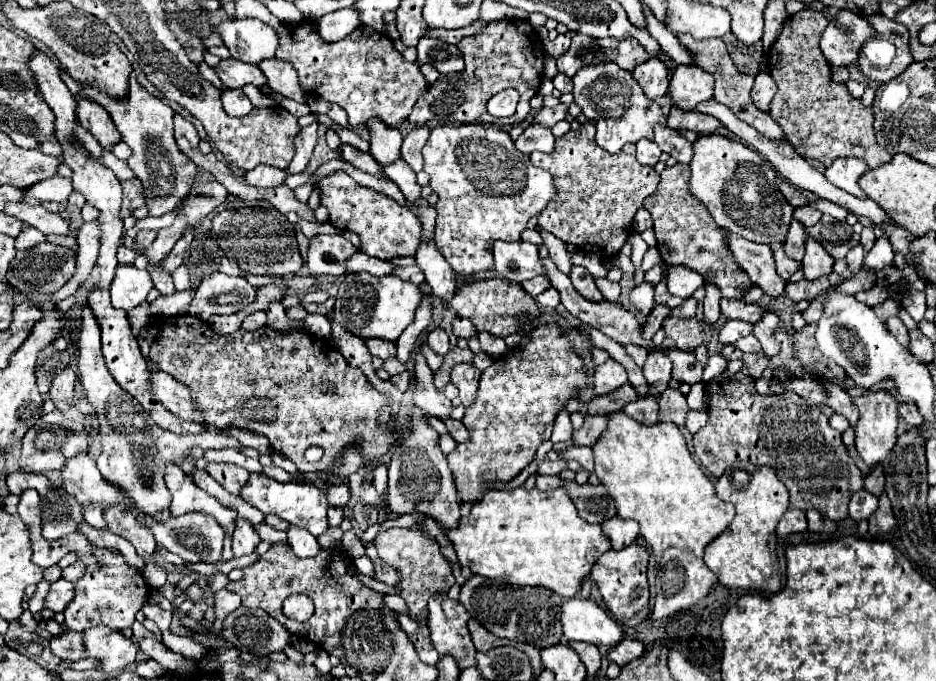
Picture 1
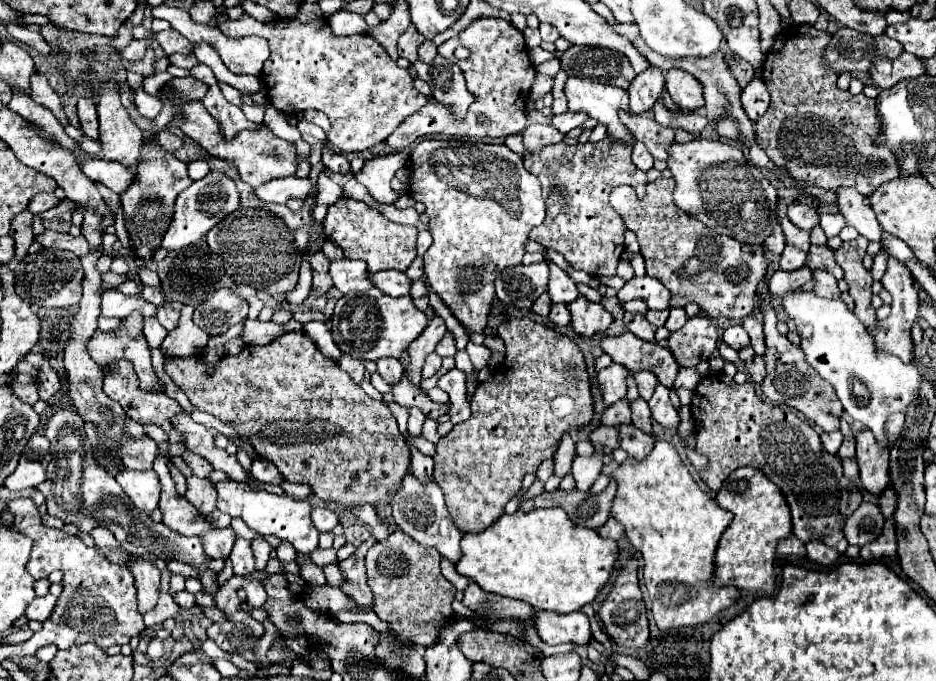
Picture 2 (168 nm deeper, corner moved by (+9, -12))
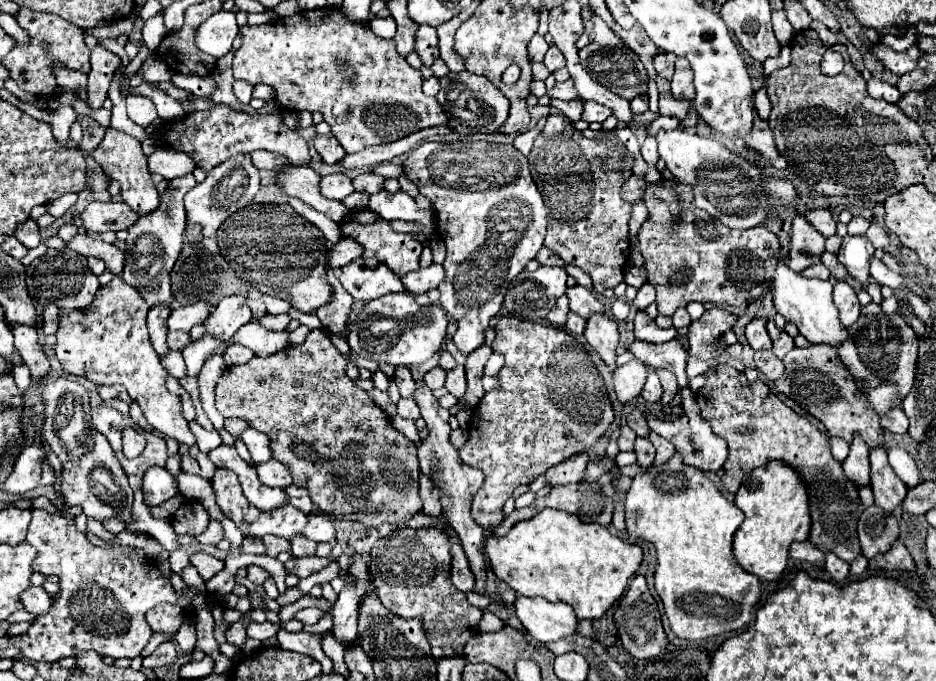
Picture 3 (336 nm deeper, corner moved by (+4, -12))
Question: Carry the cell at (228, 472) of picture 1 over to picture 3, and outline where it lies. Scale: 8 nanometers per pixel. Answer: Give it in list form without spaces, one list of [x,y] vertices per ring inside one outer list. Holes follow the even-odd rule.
[[[116,276],[110,284],[98,288],[94,302],[88,308],[62,310],[54,352],[62,368],[70,374],[86,378],[94,384],[122,384],[130,398],[142,408],[154,430],[174,438],[180,444],[194,446],[196,438],[182,416],[182,400],[166,388],[168,372],[162,368],[150,342],[146,314],[148,304],[140,292]]]

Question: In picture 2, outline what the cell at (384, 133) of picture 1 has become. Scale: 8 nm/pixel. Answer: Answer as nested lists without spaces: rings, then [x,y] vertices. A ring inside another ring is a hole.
[[[389,154],[367,160],[363,170],[355,176],[379,204],[395,204],[403,192],[391,188],[391,180],[399,168],[407,164],[407,154]]]

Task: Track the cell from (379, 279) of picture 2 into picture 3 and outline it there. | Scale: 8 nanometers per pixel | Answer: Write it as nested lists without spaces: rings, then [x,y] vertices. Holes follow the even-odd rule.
[[[430,264],[428,268],[420,268],[416,272],[404,274],[400,280],[406,292],[418,296],[418,294],[426,294],[428,290],[436,288],[442,278],[444,278],[444,268],[440,264]]]

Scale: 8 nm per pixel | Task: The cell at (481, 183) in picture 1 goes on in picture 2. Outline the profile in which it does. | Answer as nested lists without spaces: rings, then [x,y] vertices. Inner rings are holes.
[[[423,140],[419,142],[411,156],[409,156],[409,192],[415,200],[423,202],[425,208],[427,208],[427,216],[431,218],[429,222],[429,232],[433,236],[433,244],[431,248],[425,252],[423,260],[425,260],[425,280],[427,284],[431,286],[431,290],[447,304],[447,308],[453,312],[453,316],[469,330],[469,332],[483,332],[487,328],[487,316],[489,316],[489,310],[491,310],[491,304],[495,300],[495,278],[507,268],[507,266],[517,266],[521,264],[523,256],[525,256],[525,244],[529,240],[529,232],[531,228],[539,226],[543,220],[545,220],[545,202],[543,202],[543,196],[541,196],[541,184],[539,180],[529,174],[523,166],[523,156],[511,152],[505,144],[473,144],[473,142],[457,142],[457,140]]]

